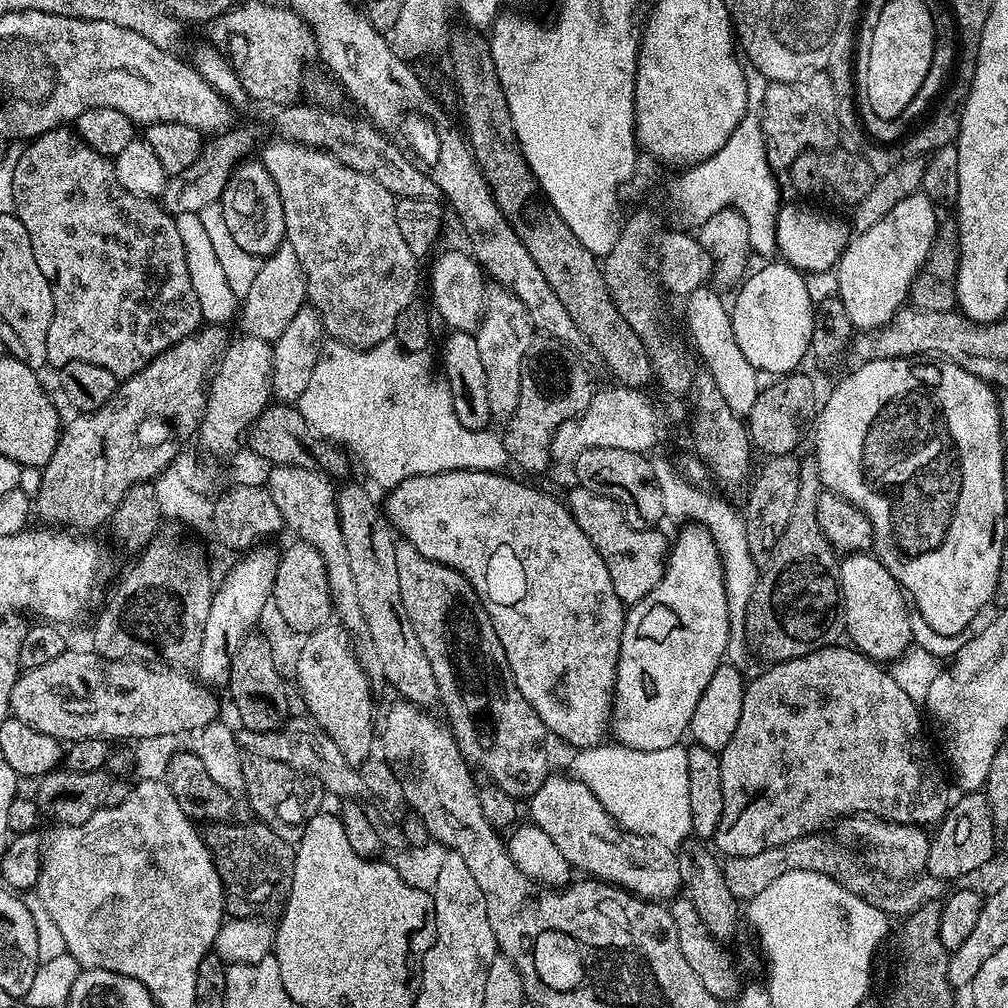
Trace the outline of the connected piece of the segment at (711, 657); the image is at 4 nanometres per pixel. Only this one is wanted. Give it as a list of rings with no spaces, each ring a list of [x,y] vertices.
[[[688,526],[680,536],[680,564],[673,563],[665,567],[662,582],[646,594],[634,605],[627,609],[624,618],[624,629],[622,630],[622,646],[620,647],[620,657],[618,658],[618,670],[616,671],[616,694],[612,702],[612,723],[610,725],[611,735],[615,743],[625,744],[627,748],[634,750],[666,750],[666,746],[674,746],[683,741],[683,736],[688,732],[690,718],[694,718],[694,706],[698,706],[698,698],[702,690],[706,690],[706,682],[710,682],[710,677],[714,670],[725,659],[728,651],[728,635],[730,634],[730,614],[727,612],[727,594],[724,585],[723,564],[720,561],[718,546],[715,545],[714,538],[711,537],[706,527]]]

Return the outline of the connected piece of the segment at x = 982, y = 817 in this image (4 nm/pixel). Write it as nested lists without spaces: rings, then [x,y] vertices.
[[[980,790],[964,792],[961,797],[956,805],[953,803],[947,809],[949,812],[945,814],[940,829],[931,833],[928,845],[927,875],[936,876],[945,882],[963,881],[998,852],[994,818],[991,816],[990,802],[985,793]]]

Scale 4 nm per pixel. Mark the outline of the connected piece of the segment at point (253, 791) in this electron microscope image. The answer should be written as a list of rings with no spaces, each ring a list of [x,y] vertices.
[[[248,754],[242,762],[244,779],[243,795],[252,808],[252,815],[267,828],[272,828],[286,841],[299,841],[304,827],[321,811],[320,804],[326,793],[318,781],[288,764],[275,761],[272,757]]]

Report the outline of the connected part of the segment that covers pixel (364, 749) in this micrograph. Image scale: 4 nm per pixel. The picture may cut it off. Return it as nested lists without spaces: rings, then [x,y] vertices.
[[[325,626],[307,633],[303,637],[304,645],[296,656],[296,684],[300,687],[300,696],[308,707],[307,715],[318,725],[334,744],[342,750],[346,762],[359,766],[369,759],[371,748],[374,748],[374,732],[372,736],[372,688],[373,681],[369,680],[364,671],[361,657],[352,653],[353,641],[343,627]]]

